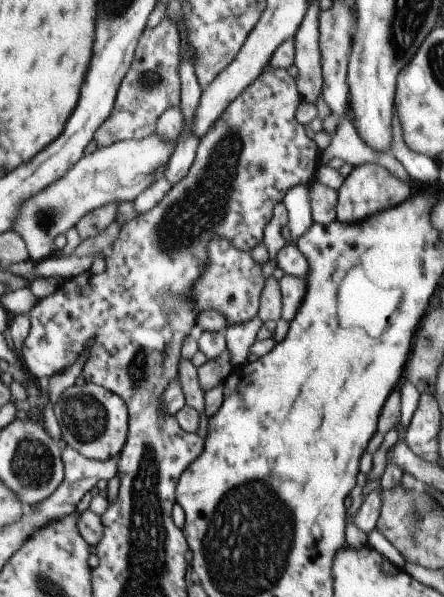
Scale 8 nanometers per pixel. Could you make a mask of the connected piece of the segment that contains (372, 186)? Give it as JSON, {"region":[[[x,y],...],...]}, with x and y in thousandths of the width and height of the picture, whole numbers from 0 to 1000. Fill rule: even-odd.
{"region":[[[813,275],[791,281],[788,290],[775,298],[773,307],[757,320],[757,369],[775,375],[811,372],[831,360],[885,347],[899,337],[912,337],[926,323],[917,305],[894,300],[854,275]]]}

